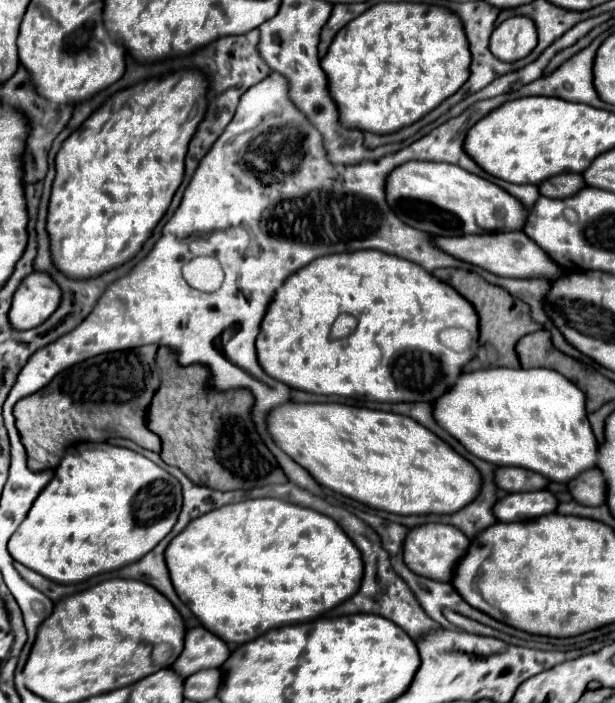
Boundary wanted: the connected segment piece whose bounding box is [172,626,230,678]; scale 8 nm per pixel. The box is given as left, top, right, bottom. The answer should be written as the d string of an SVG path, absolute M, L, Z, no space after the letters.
M196 626L186 632L184 650L176 658L172 668L178 672L178 676L186 678L188 674L194 674L204 668L220 668L228 656L230 650L224 642L220 642L220 638L208 634L206 628Z

